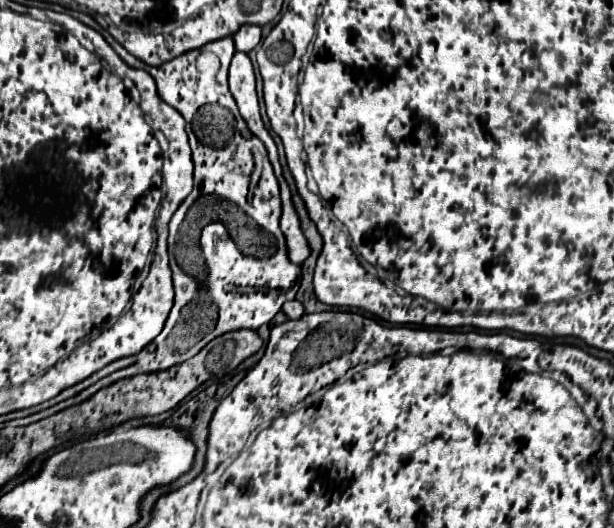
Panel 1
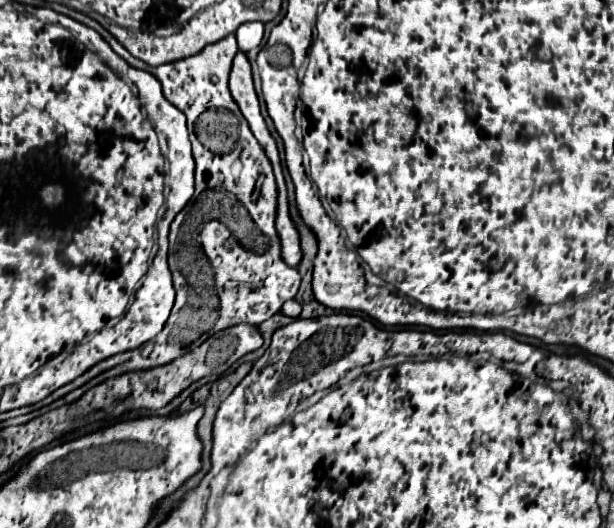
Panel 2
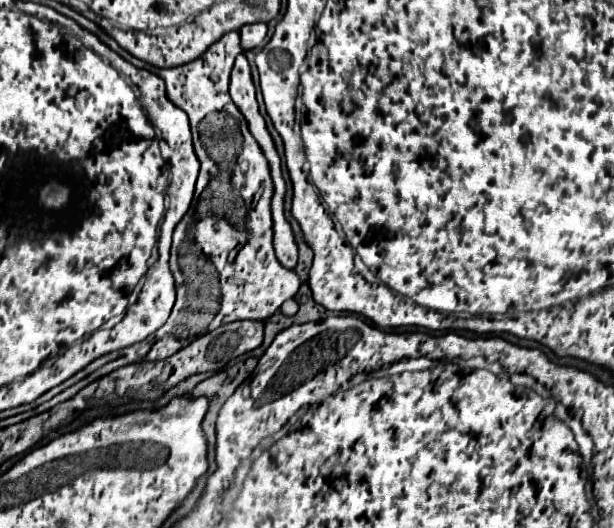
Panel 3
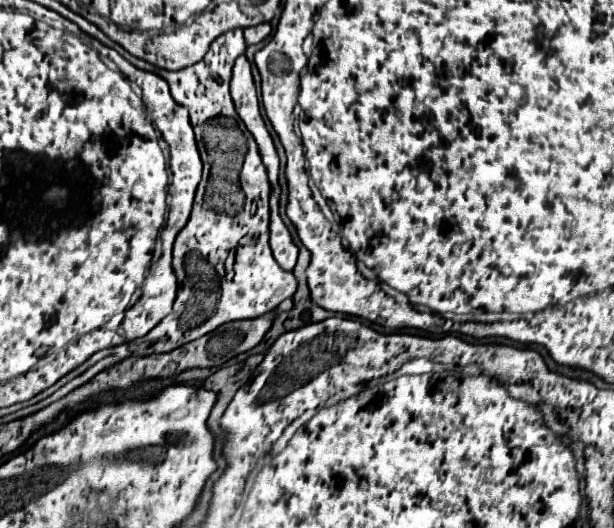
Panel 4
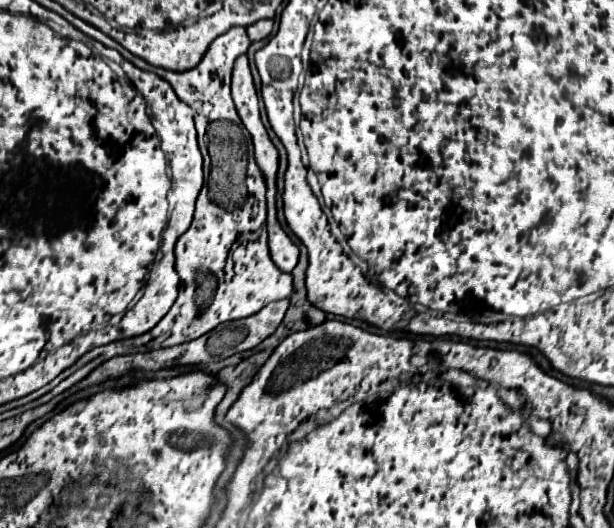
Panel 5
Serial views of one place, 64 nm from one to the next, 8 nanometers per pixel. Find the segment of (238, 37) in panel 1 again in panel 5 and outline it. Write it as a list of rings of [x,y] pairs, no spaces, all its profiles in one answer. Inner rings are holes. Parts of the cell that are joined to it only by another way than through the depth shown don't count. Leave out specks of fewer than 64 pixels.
[[[266,18],[266,20],[258,20],[258,22],[250,24],[246,30],[248,30],[250,40],[256,42],[256,40],[266,38],[266,36],[272,32],[272,26],[274,26],[274,20],[268,20],[268,18]]]

